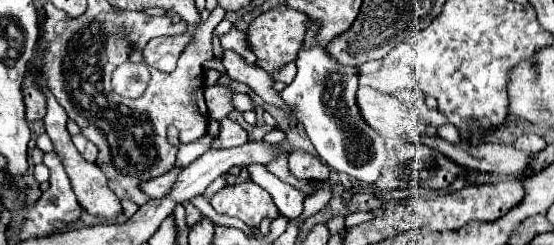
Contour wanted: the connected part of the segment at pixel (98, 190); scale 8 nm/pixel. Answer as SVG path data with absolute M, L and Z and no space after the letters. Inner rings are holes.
M39 81L37 87L43 89L43 93L45 93L45 97L47 97L47 113L45 113L45 117L43 117L45 131L47 131L49 139L53 141L53 149L55 149L57 157L61 159L61 163L63 163L63 167L65 167L69 179L71 179L71 187L73 187L73 191L75 191L75 195L77 195L77 201L81 203L81 207L85 207L89 213L93 213L93 215L97 215L97 217L103 217L103 219L113 219L113 217L117 217L117 213L121 213L119 197L115 197L115 193L111 193L111 189L107 187L107 179L103 177L103 173L99 171L99 167L93 165L93 163L87 163L87 161L79 155L79 151L75 149L75 145L73 145L73 141L71 141L71 135L69 135L69 131L67 131L67 121L69 121L69 117L67 117L65 109L59 105L59 101L55 101L55 95L51 93L51 89L47 89L45 81Z

